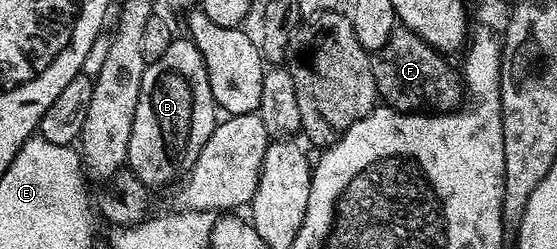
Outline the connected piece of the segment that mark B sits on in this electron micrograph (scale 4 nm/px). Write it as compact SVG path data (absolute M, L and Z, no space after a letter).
M173 38L170 49L145 66L138 109L134 109L127 166L149 189L164 187L175 179L183 180L216 127L216 112L218 106L211 95L202 53L191 38Z

